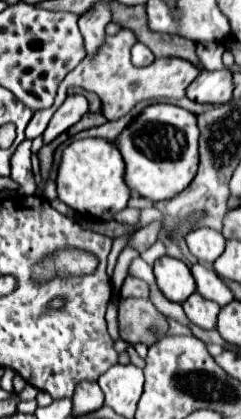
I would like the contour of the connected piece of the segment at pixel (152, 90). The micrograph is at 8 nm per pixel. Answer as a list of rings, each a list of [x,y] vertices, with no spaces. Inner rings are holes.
[[[120,29],[116,35],[106,37],[104,47],[100,47],[98,55],[94,55],[92,59],[84,59],[76,69],[72,69],[66,79],[60,83],[58,87],[58,95],[52,107],[48,109],[40,109],[34,113],[32,121],[26,127],[26,137],[34,139],[38,135],[42,135],[52,119],[52,115],[58,111],[58,107],[64,103],[66,99],[66,91],[68,87],[82,87],[86,91],[92,91],[100,97],[102,101],[102,113],[108,121],[116,121],[120,119],[120,115],[126,115],[136,103],[144,101],[144,99],[158,99],[158,97],[166,97],[166,99],[182,99],[186,93],[186,87],[198,77],[198,69],[182,59],[154,59],[152,65],[148,67],[134,67],[130,63],[130,47],[136,43],[136,37],[130,31]]]

